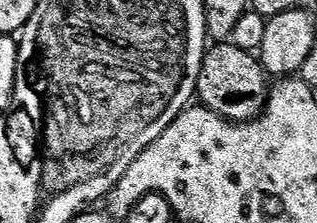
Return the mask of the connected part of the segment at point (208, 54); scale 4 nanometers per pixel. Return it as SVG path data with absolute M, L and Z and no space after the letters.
M217 43L206 48L195 97L204 108L229 121L251 121L264 111L270 88L265 68L252 52L232 43Z

